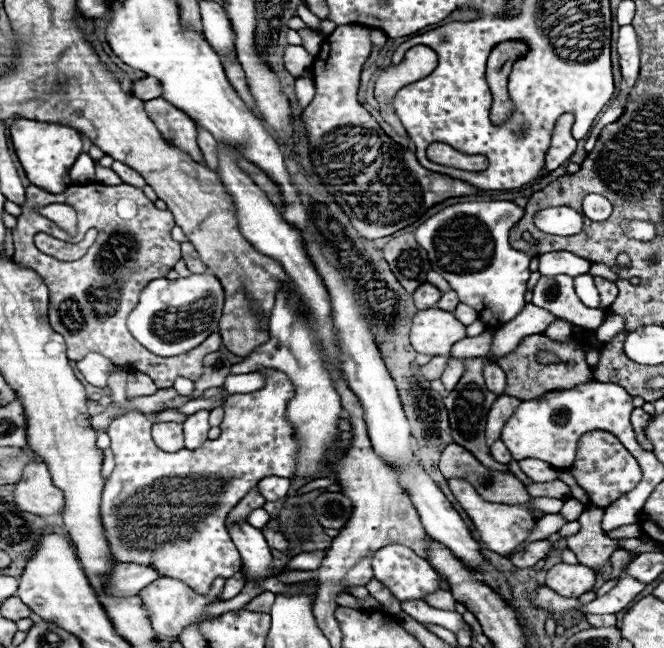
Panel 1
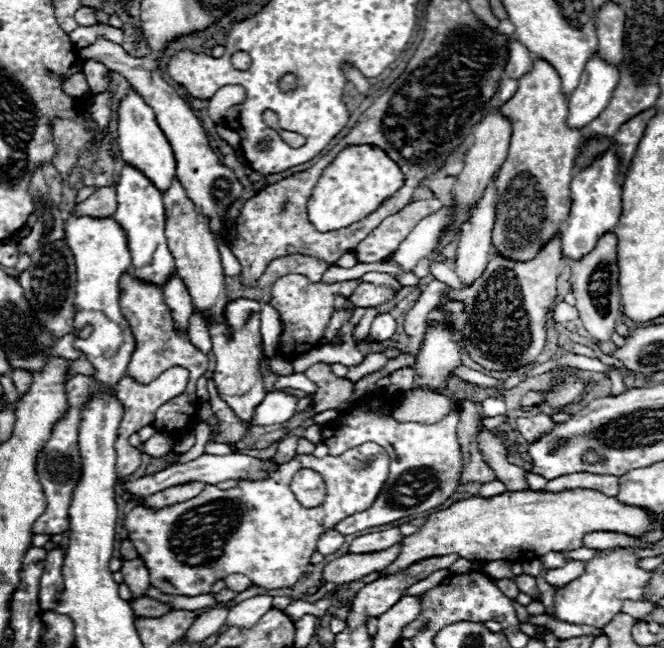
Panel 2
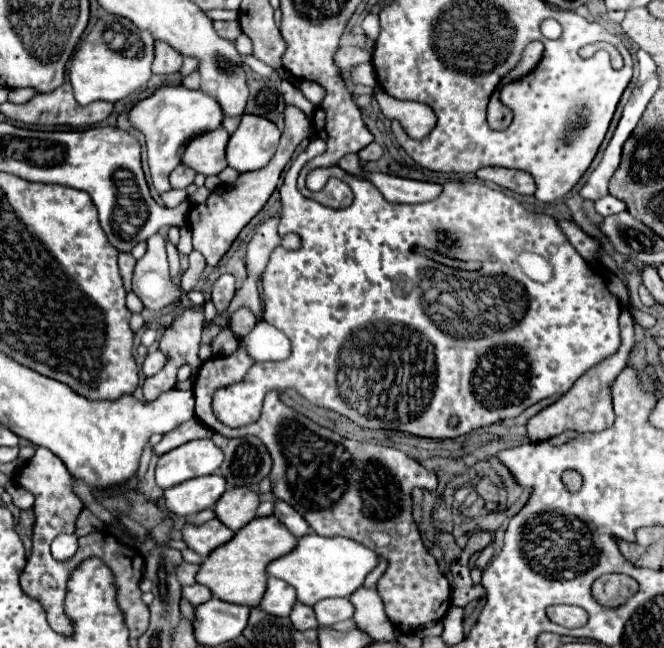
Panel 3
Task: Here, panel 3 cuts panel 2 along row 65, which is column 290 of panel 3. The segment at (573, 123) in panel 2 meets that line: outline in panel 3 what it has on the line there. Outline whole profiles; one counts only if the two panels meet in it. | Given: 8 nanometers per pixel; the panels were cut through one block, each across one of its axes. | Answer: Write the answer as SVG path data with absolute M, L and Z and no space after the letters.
M268 578L268 588L266 588L264 598L260 600L258 608L272 616L288 616L294 602L296 602L296 592L290 584L286 584L284 580L278 580L278 578Z

